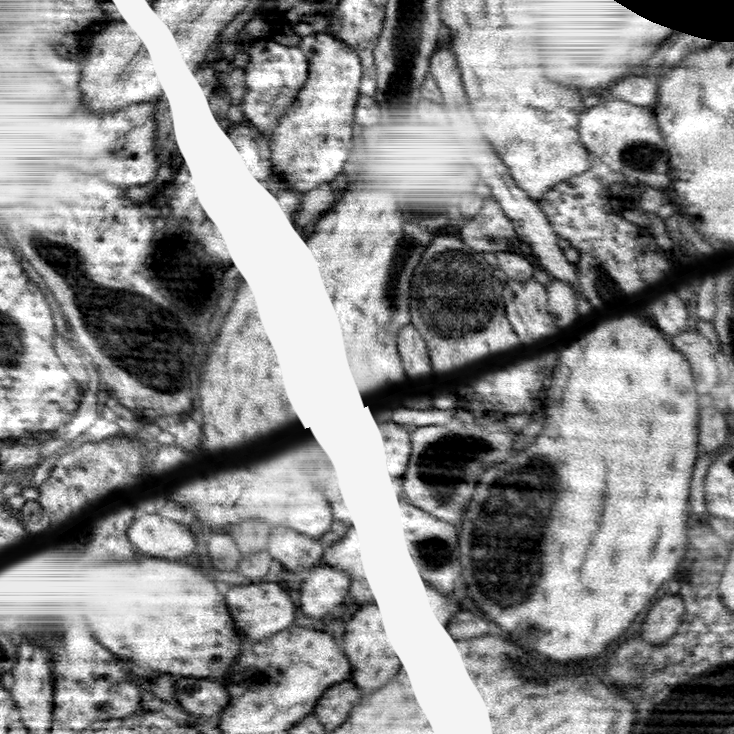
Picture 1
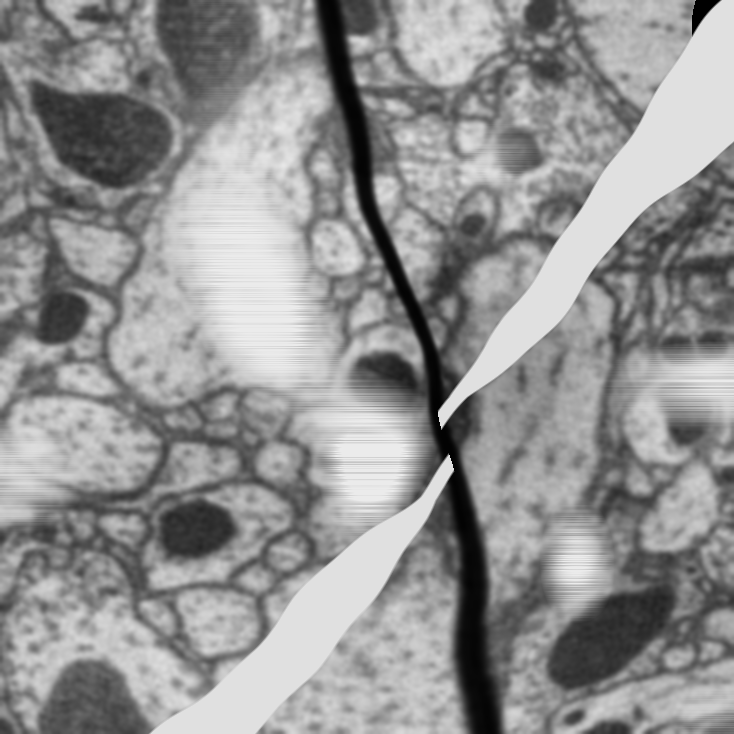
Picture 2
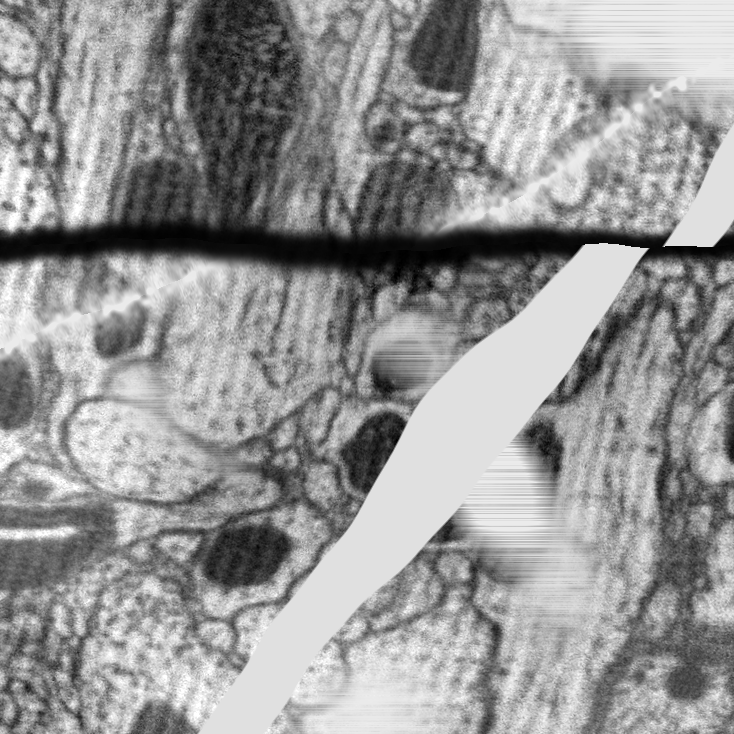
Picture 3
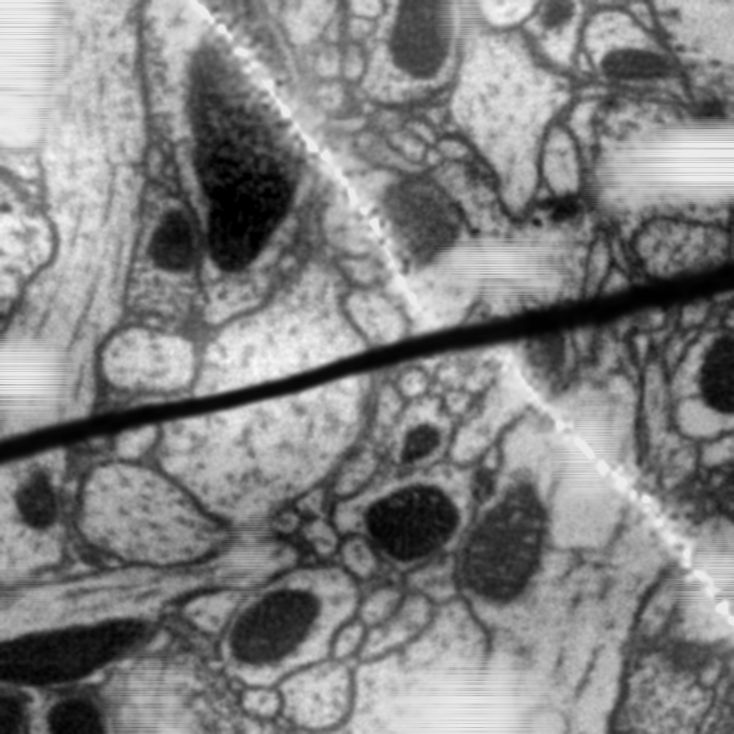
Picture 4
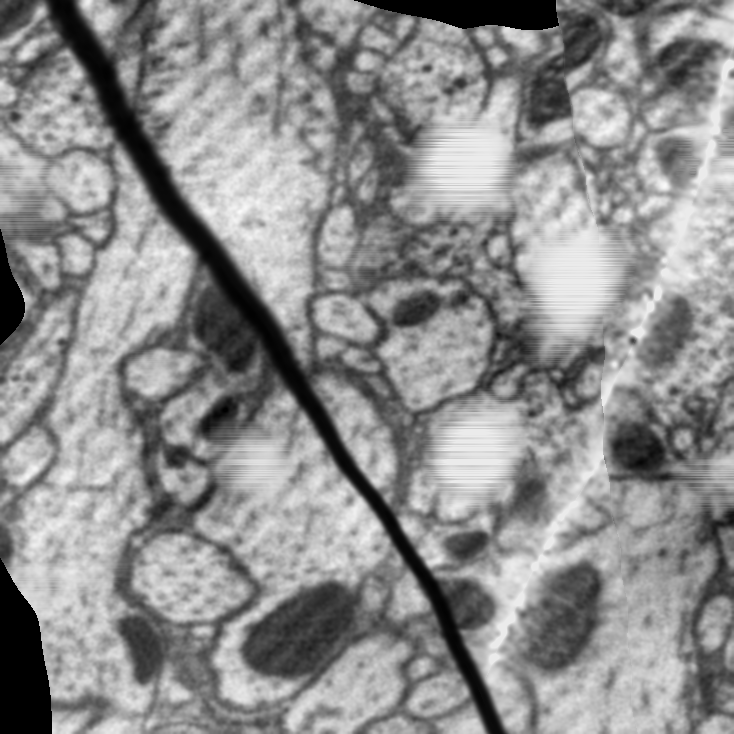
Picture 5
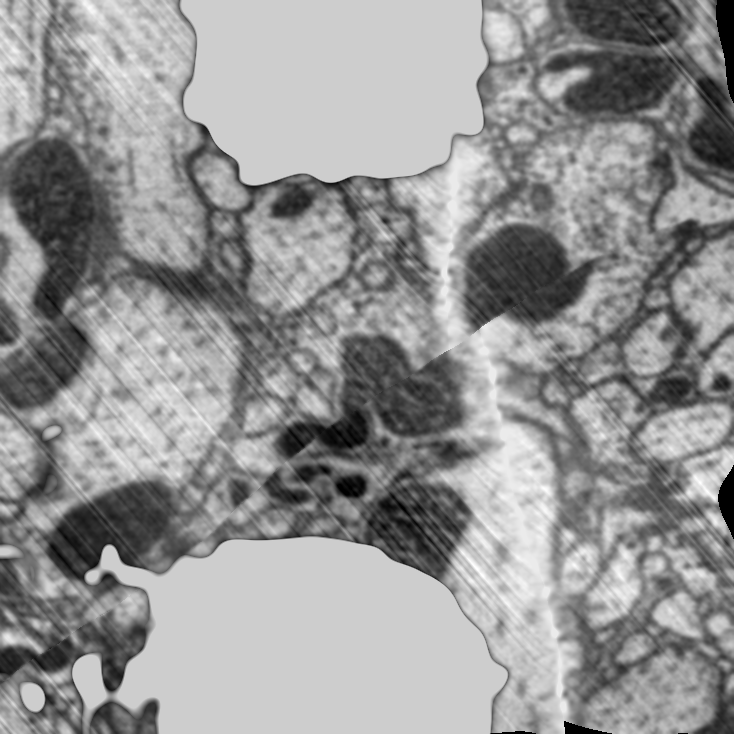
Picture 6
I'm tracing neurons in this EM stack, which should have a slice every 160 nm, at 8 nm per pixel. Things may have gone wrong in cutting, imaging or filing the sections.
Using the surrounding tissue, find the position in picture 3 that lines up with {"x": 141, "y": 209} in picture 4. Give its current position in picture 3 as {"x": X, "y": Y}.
{"x": 131, "y": 167}

